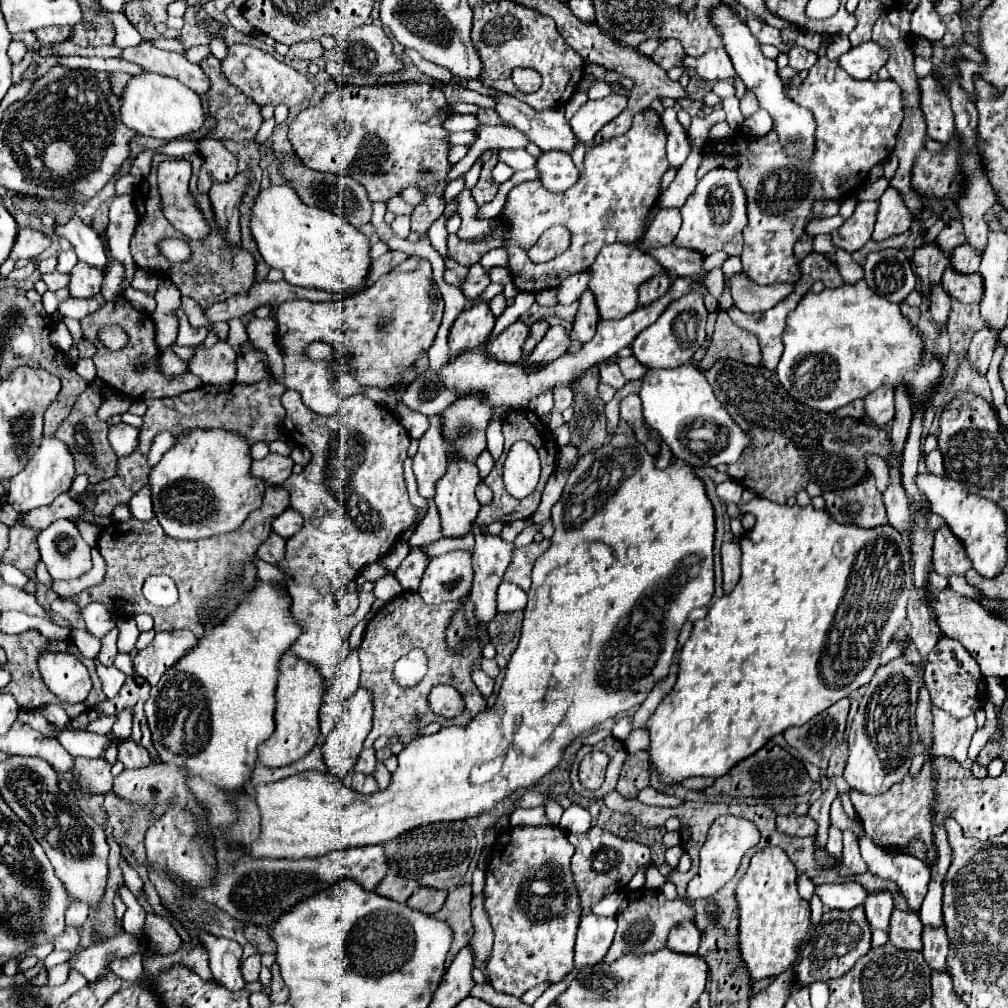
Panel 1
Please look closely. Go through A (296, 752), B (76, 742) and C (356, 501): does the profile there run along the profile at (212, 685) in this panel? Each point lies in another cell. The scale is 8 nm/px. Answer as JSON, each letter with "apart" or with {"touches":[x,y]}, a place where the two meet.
{"A":{"touches":[274,707]},"B":"apart","C":{"touches":[294,619]}}

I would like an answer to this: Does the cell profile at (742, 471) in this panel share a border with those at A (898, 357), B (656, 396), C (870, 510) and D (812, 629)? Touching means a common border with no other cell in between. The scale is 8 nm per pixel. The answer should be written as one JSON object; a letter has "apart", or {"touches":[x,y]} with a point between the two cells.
{"A":{"touches":[797,399]},"B":{"touches":[730,417]},"C":{"touches":[846,487]},"D":{"touches":[770,500]}}

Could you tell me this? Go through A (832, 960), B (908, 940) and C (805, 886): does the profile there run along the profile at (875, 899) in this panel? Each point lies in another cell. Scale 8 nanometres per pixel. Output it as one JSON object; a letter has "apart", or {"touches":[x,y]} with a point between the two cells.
{"A":{"touches":[866,917]},"B":{"touches":[889,919]},"C":"apart"}

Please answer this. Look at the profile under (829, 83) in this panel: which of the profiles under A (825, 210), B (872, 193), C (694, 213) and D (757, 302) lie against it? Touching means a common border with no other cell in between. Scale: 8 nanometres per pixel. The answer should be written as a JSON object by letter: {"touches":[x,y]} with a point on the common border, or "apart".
{"A":{"touches":[822,200]},"B":{"touches":[861,189]},"C":{"touches":[746,210]},"D":{"touches":[765,285]}}

